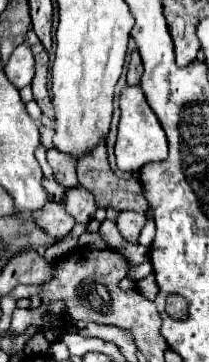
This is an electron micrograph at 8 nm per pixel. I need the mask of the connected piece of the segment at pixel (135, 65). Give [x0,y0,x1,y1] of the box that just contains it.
[128,51,144,85]

